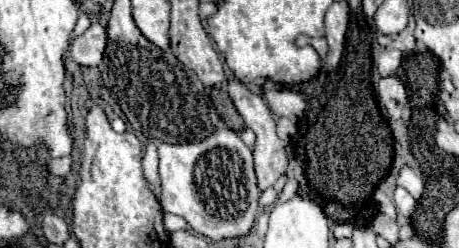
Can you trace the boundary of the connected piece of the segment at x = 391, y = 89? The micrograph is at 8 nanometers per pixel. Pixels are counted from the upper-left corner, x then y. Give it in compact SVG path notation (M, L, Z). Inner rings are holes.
M391 75L391 77L381 77L381 79L379 79L377 93L379 93L379 99L381 99L381 103L385 105L389 117L401 119L403 107L405 107L407 101L409 101L403 83L401 83L397 77L393 77L393 75Z

